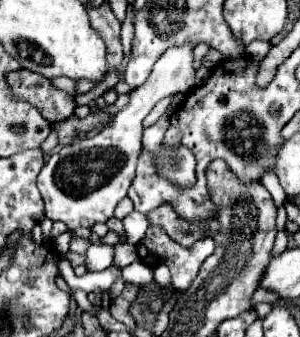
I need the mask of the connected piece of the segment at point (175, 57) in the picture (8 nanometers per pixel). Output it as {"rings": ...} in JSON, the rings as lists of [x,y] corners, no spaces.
{"rings":[[[194,44],[168,48],[154,64],[150,78],[136,90],[130,92],[128,106],[118,112],[110,126],[98,134],[76,140],[68,146],[58,148],[44,164],[38,174],[38,190],[44,198],[46,216],[50,220],[64,222],[70,230],[80,226],[92,228],[96,222],[106,222],[114,216],[116,204],[126,196],[134,172],[136,160],[142,150],[142,120],[150,114],[156,102],[176,92],[190,92],[196,84],[194,68]]]}

